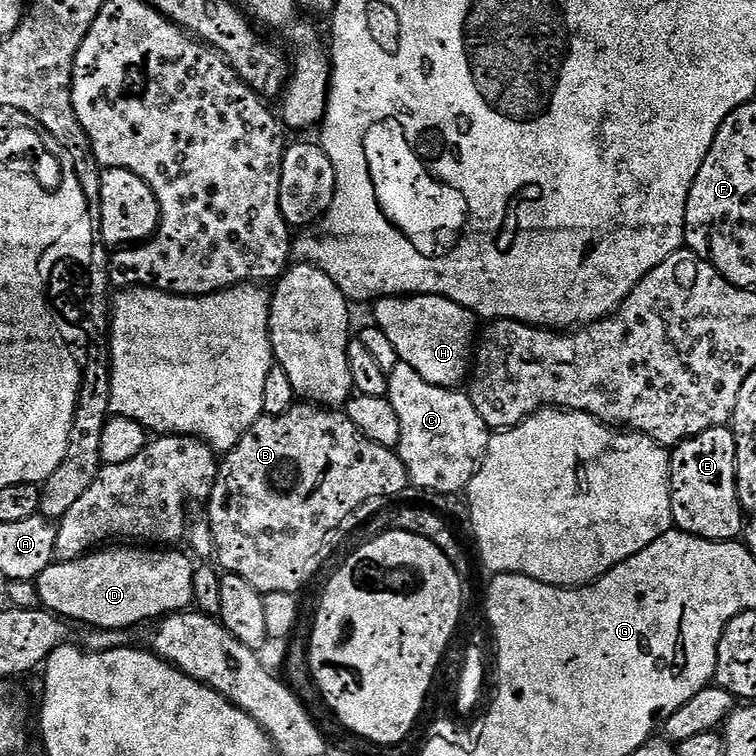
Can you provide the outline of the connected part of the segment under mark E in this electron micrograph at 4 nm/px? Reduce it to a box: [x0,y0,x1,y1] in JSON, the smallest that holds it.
[670,427,746,540]

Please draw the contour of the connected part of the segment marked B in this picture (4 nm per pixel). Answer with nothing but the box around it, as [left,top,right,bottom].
[206,402,410,594]

